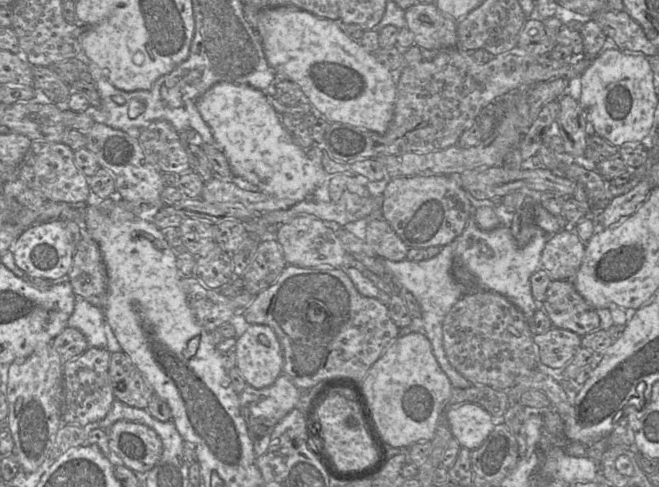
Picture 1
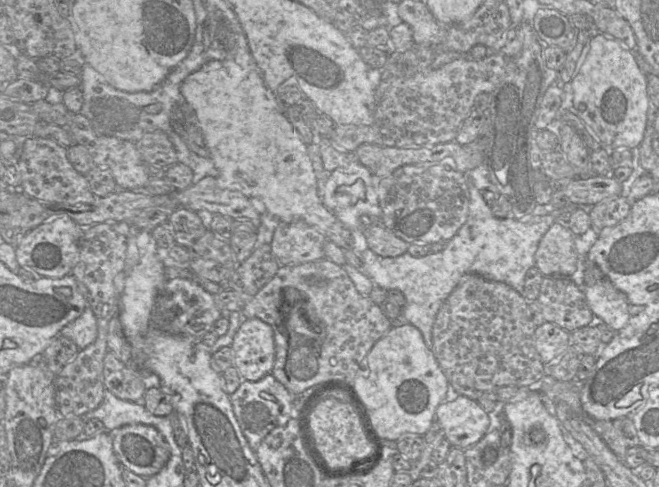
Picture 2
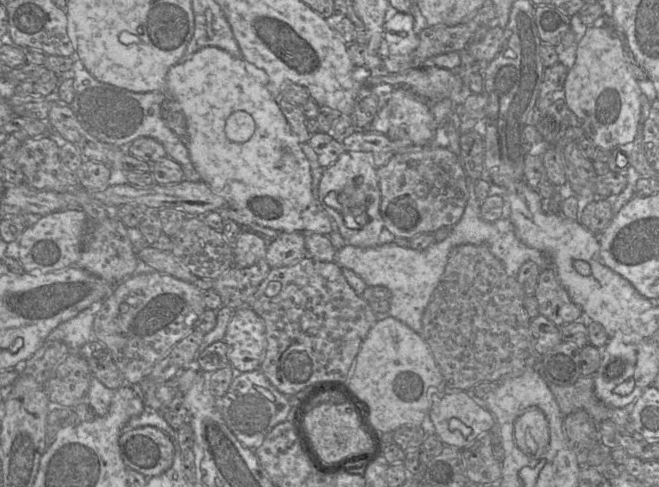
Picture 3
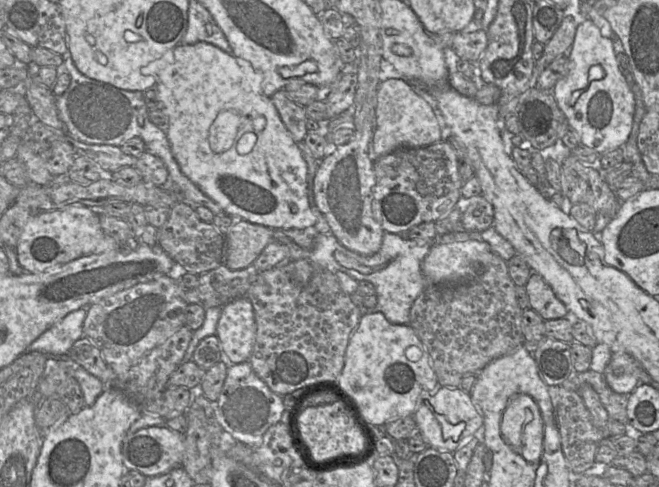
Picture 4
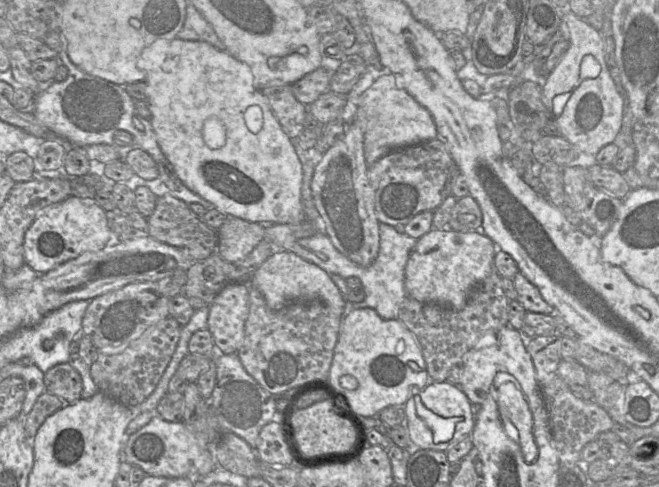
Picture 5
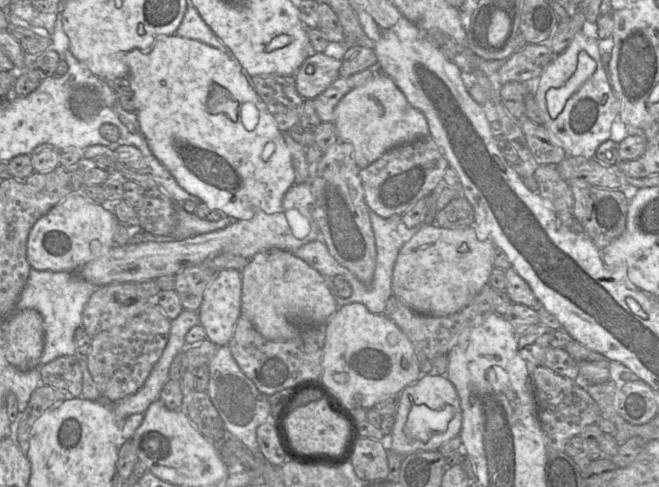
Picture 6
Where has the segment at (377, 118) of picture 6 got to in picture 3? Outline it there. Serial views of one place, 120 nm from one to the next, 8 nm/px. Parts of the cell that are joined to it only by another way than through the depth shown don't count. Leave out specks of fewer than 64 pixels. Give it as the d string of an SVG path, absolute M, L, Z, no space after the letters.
M395 87L390 95L389 120L386 136L394 143L409 143L410 146L430 145L435 137L437 124L430 110L429 102L405 87Z

